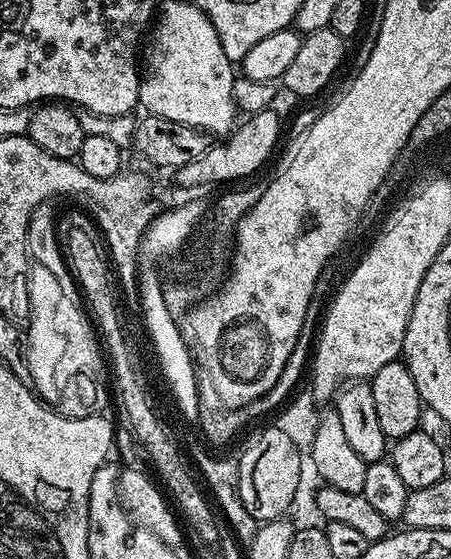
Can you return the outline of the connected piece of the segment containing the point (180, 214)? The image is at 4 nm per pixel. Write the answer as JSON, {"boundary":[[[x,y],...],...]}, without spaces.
{"boundary":[[[193,198],[171,210],[160,211],[145,230],[140,242],[138,260],[138,299],[139,308],[143,310],[143,320],[148,334],[153,340],[153,348],[159,360],[161,372],[171,388],[174,400],[180,412],[189,420],[199,414],[199,386],[193,354],[179,330],[180,325],[167,311],[164,300],[164,285],[156,269],[159,262],[175,255],[188,240],[193,228],[204,221],[210,210],[209,200]]]}

